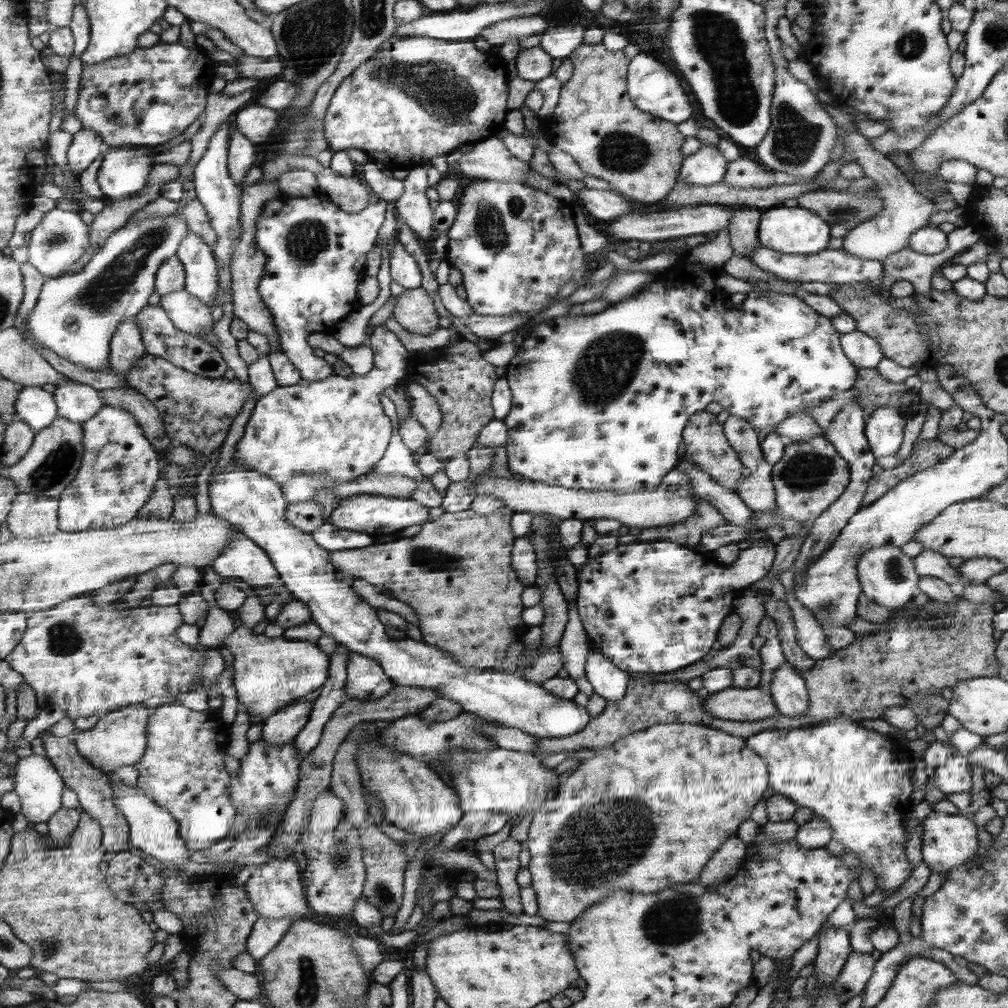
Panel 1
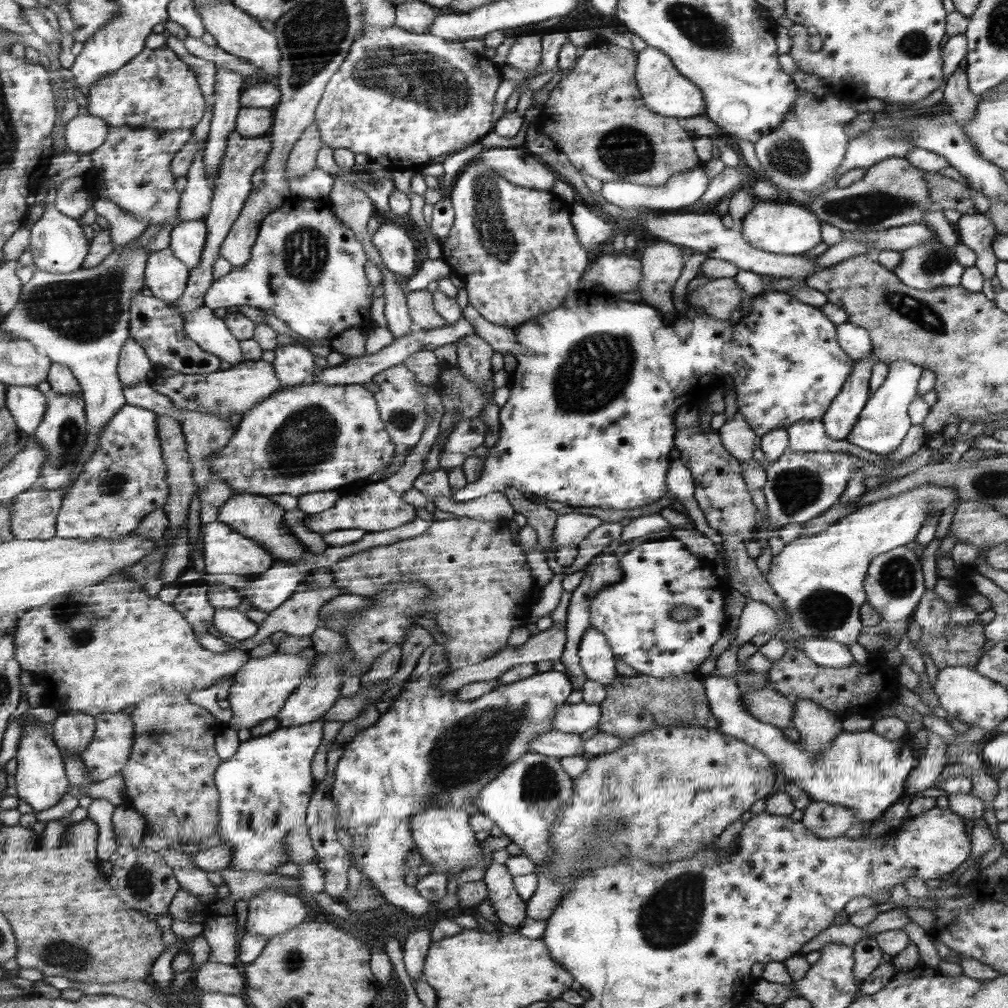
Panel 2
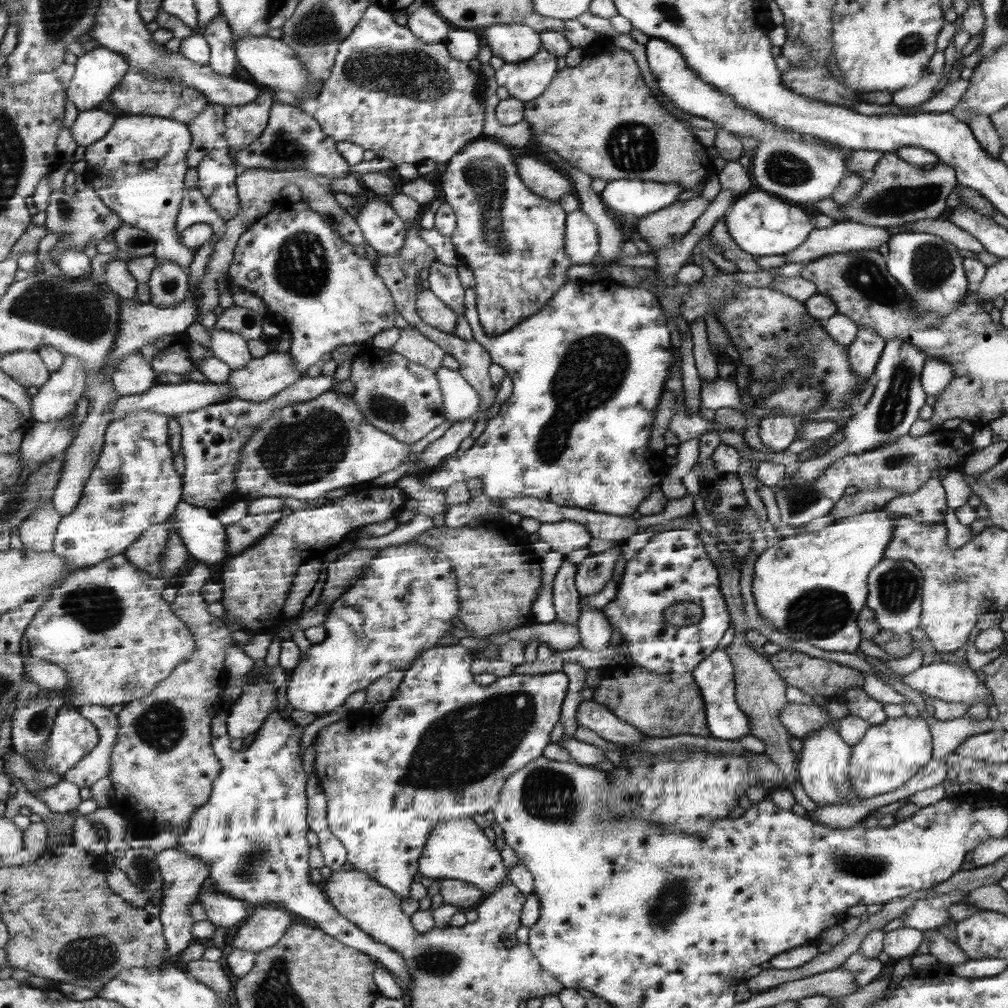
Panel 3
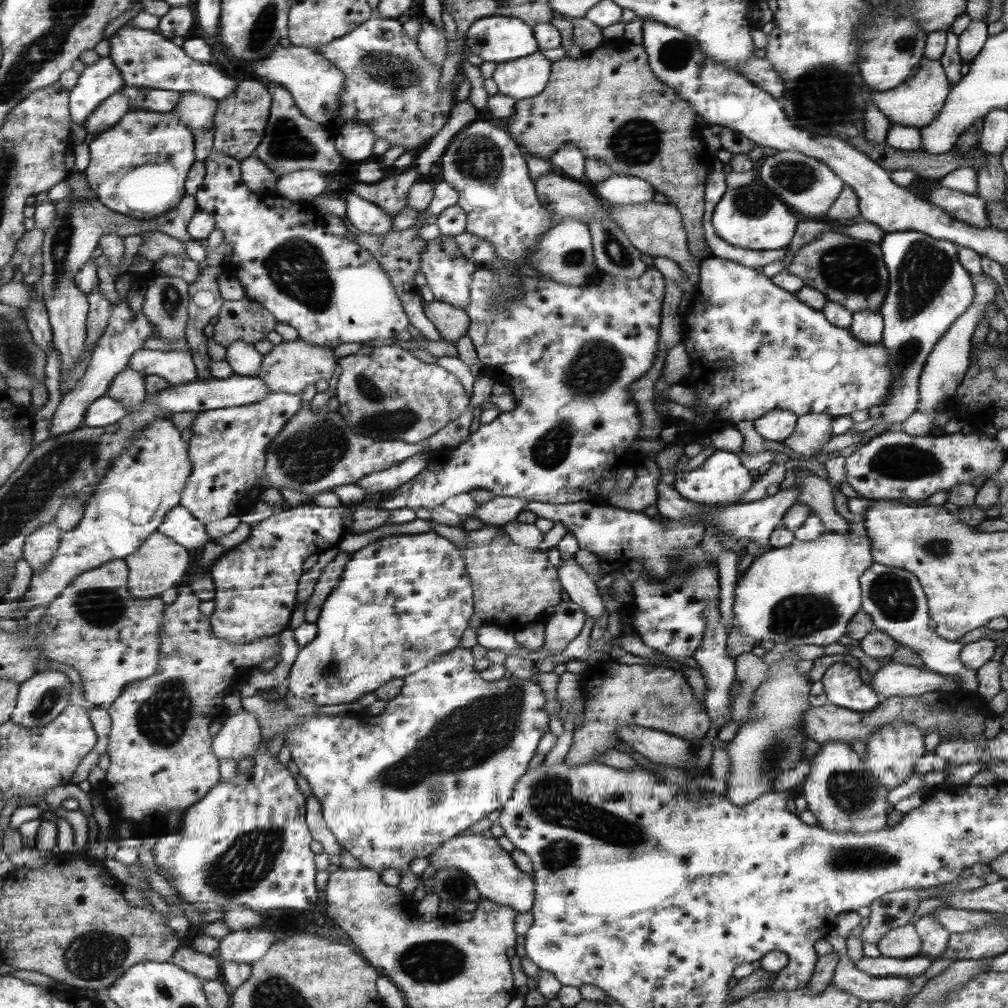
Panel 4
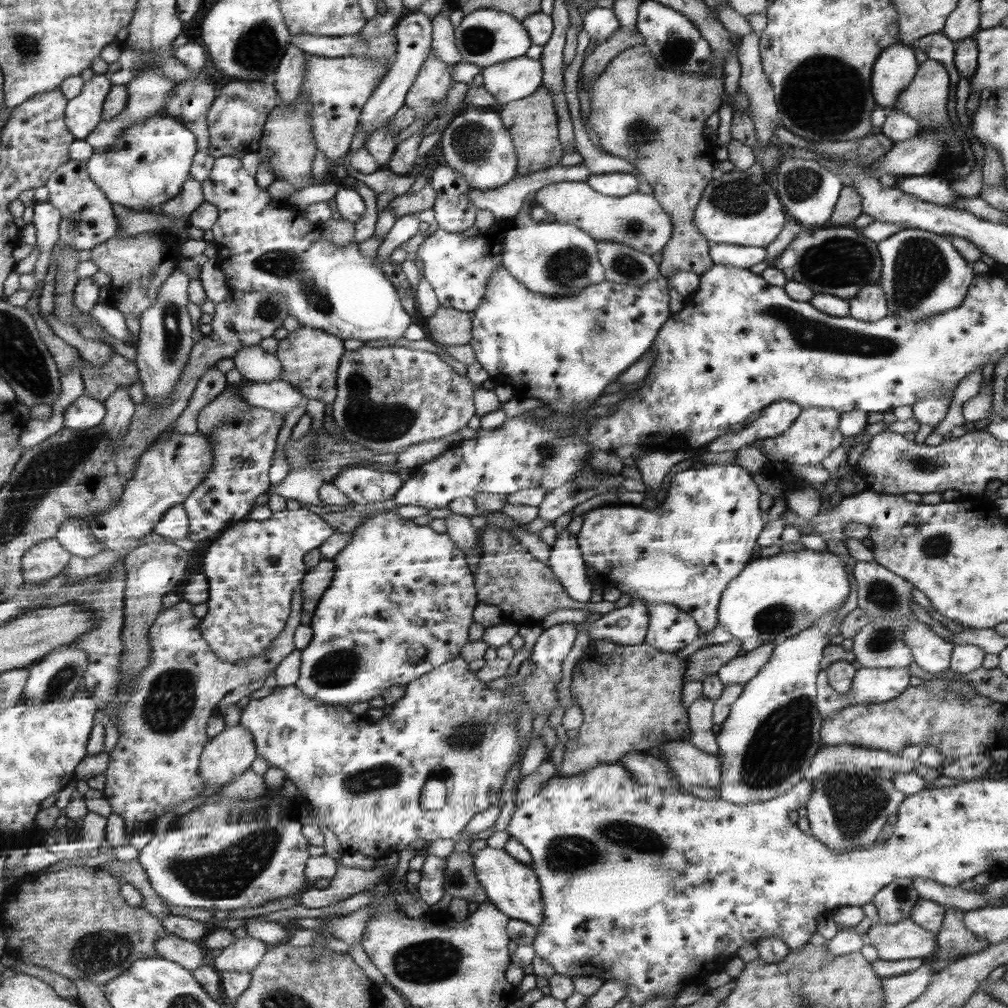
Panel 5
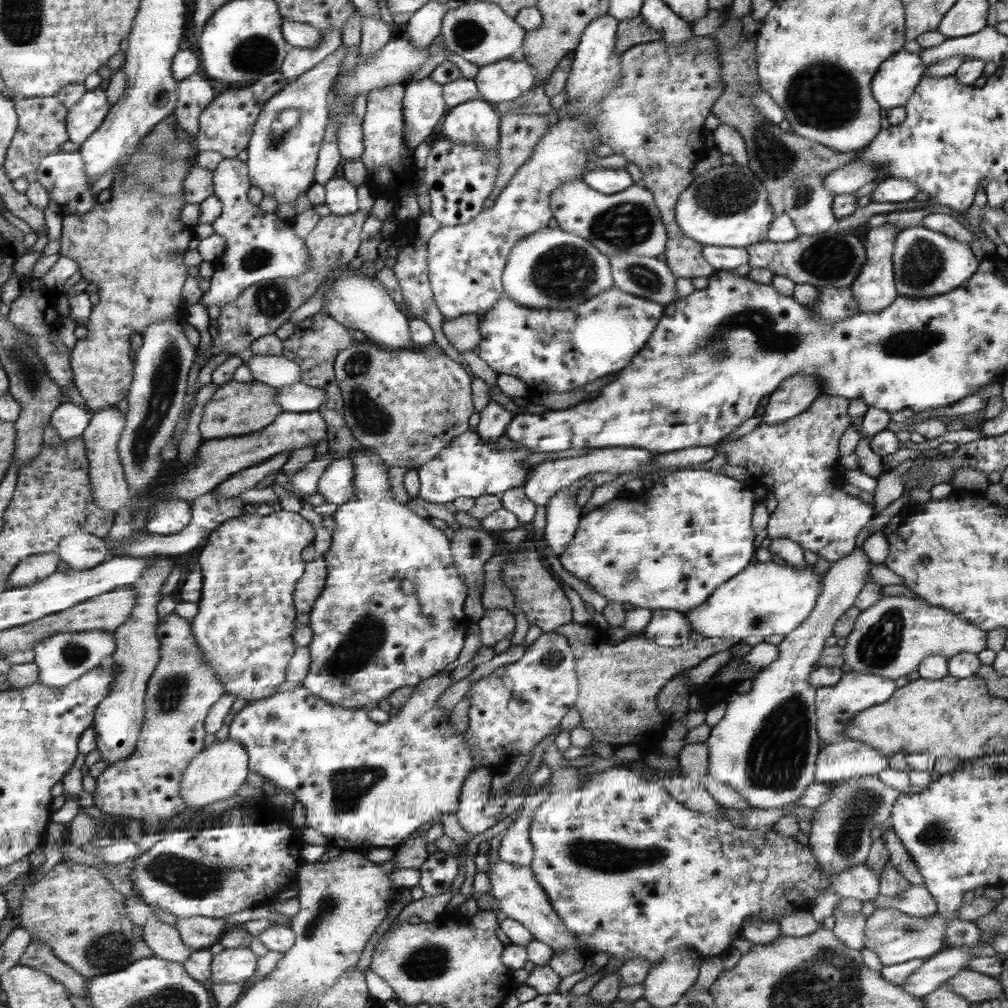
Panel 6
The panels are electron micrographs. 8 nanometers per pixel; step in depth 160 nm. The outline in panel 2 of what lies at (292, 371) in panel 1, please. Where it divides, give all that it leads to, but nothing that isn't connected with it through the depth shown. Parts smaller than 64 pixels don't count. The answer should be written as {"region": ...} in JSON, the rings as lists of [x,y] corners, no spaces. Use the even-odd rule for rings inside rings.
{"region":[[[287,197],[284,204],[267,214],[260,222],[248,261],[233,267],[221,278],[213,280],[203,296],[203,307],[214,311],[217,308],[252,306],[257,310],[271,311],[272,315],[285,322],[296,338],[331,341],[348,328],[369,331],[371,326],[371,298],[373,288],[363,272],[365,254],[354,233],[337,220],[326,200],[297,199]],[[280,345],[273,352],[271,364],[283,387],[302,384],[323,370],[323,367],[313,364],[313,354],[304,345]]]}

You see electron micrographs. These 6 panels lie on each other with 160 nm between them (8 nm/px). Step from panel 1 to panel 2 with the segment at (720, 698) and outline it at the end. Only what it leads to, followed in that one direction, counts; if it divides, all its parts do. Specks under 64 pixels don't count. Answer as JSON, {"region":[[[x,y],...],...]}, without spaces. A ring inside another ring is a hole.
{"region":[[[771,688],[751,691],[741,694],[741,697],[741,704],[745,706],[745,710],[753,718],[759,719],[759,722],[770,723],[771,726],[775,726],[779,730],[792,726],[793,698],[778,694]]]}

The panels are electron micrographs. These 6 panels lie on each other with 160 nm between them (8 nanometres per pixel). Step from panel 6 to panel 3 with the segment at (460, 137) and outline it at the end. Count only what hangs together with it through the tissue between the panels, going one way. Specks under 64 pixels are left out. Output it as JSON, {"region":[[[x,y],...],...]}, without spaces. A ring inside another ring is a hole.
{"region":[[[479,135],[472,141],[469,141],[465,146],[447,162],[445,174],[441,176],[441,190],[443,191],[443,202],[446,203],[455,214],[455,231],[451,234],[451,244],[453,244],[455,251],[465,261],[465,266],[468,266],[473,272],[473,288],[476,292],[475,304],[477,305],[478,321],[482,326],[483,334],[487,336],[497,336],[503,334],[511,327],[518,325],[519,322],[530,317],[530,314],[535,314],[537,310],[541,310],[543,306],[547,306],[547,302],[553,298],[553,293],[558,291],[565,281],[571,280],[569,271],[571,264],[566,257],[565,247],[563,247],[563,240],[566,239],[566,214],[563,212],[557,202],[547,201],[532,194],[527,190],[527,186],[519,178],[517,174],[517,166],[515,166],[515,158],[509,152],[510,147],[492,139],[487,135]]]}

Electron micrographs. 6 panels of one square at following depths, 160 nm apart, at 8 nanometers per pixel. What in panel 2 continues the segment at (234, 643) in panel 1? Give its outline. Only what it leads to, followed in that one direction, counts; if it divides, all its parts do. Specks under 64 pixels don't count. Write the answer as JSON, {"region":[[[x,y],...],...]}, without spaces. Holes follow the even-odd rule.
{"region":[[[277,653],[263,658],[248,658],[245,666],[233,675],[233,684],[229,688],[226,700],[232,713],[227,726],[234,731],[252,729],[268,718],[275,717],[281,712],[285,700],[290,697],[303,680],[309,678],[315,659],[306,660],[297,655]]]}

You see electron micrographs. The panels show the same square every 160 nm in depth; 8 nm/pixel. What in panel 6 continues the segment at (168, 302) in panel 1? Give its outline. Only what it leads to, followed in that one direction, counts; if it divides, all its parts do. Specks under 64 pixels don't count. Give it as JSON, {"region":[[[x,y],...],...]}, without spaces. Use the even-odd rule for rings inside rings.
{"region":[[[247,353],[244,356],[243,364],[247,366],[251,379],[271,388],[279,389],[291,386],[302,378],[300,366],[281,355]]]}

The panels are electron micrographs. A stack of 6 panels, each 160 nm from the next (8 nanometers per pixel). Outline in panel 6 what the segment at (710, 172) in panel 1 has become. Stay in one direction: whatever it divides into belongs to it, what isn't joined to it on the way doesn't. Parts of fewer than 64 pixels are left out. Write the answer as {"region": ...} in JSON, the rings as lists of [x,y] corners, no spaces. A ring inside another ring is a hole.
{"region":[[[593,168],[581,179],[591,190],[603,195],[613,195],[632,185],[625,169]]]}

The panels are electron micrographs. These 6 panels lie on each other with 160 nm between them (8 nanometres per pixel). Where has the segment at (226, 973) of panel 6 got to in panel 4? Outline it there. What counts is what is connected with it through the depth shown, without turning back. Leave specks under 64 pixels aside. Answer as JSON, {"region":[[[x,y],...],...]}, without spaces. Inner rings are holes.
{"region":[[[264,927],[255,930],[229,932],[218,944],[221,961],[251,965],[258,961],[273,942],[272,933]]]}

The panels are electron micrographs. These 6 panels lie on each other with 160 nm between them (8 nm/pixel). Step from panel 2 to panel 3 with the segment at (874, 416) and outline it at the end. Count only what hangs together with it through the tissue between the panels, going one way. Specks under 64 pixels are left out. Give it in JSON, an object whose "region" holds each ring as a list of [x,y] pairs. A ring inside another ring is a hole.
{"region":[[[893,337],[887,339],[884,347],[882,348],[882,354],[875,363],[874,371],[871,374],[871,378],[874,380],[874,387],[870,399],[860,411],[855,411],[851,419],[843,426],[844,436],[843,440],[839,444],[836,444],[827,451],[822,457],[810,457],[806,461],[799,464],[799,467],[792,474],[794,478],[808,482],[819,478],[820,473],[827,468],[830,464],[836,460],[842,459],[847,455],[860,454],[869,450],[875,450],[875,448],[881,448],[881,446],[889,445],[889,442],[895,443],[899,437],[907,434],[909,426],[917,420],[917,414],[919,414],[919,408],[925,404],[925,393],[922,389],[921,374],[922,368],[927,360],[926,354],[915,345],[910,342],[904,341],[902,338]]]}

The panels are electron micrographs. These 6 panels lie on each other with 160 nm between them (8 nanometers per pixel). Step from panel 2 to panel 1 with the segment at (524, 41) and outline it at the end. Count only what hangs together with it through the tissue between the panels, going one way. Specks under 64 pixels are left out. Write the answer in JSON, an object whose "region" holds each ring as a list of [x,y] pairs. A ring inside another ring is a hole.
{"region":[[[539,46],[518,51],[514,58],[517,75],[521,80],[537,82],[551,72],[553,58]]]}

